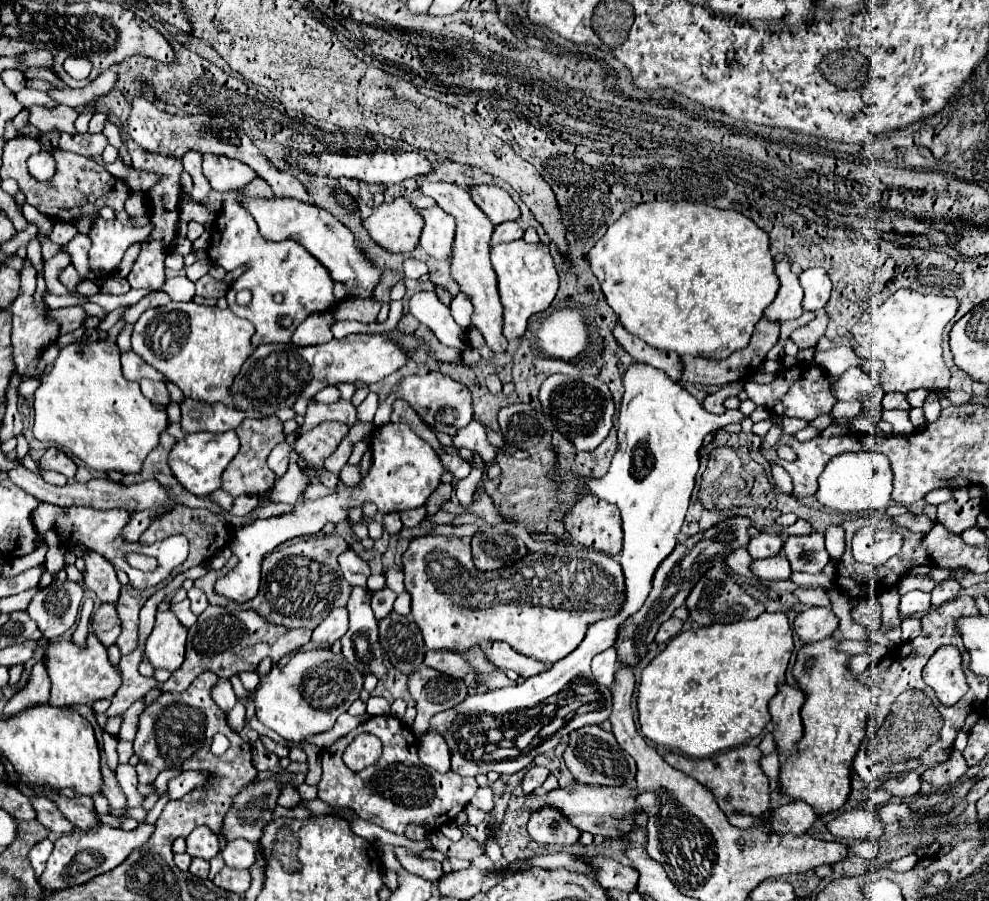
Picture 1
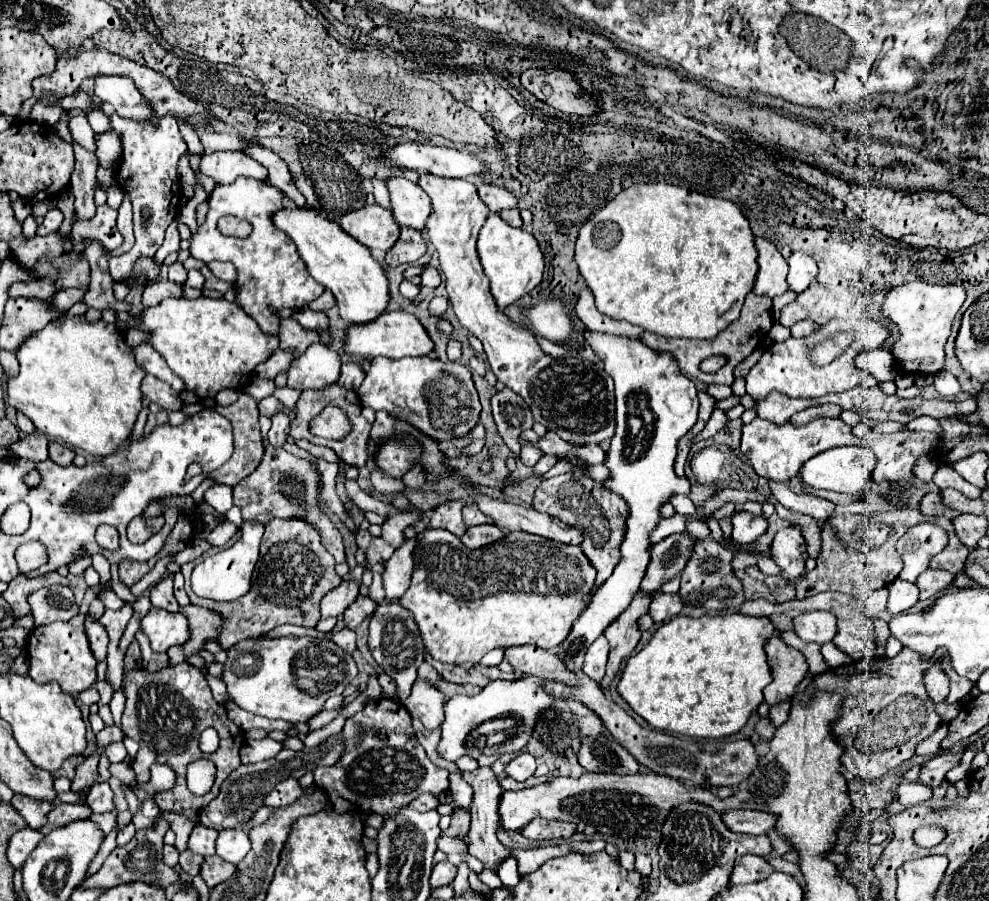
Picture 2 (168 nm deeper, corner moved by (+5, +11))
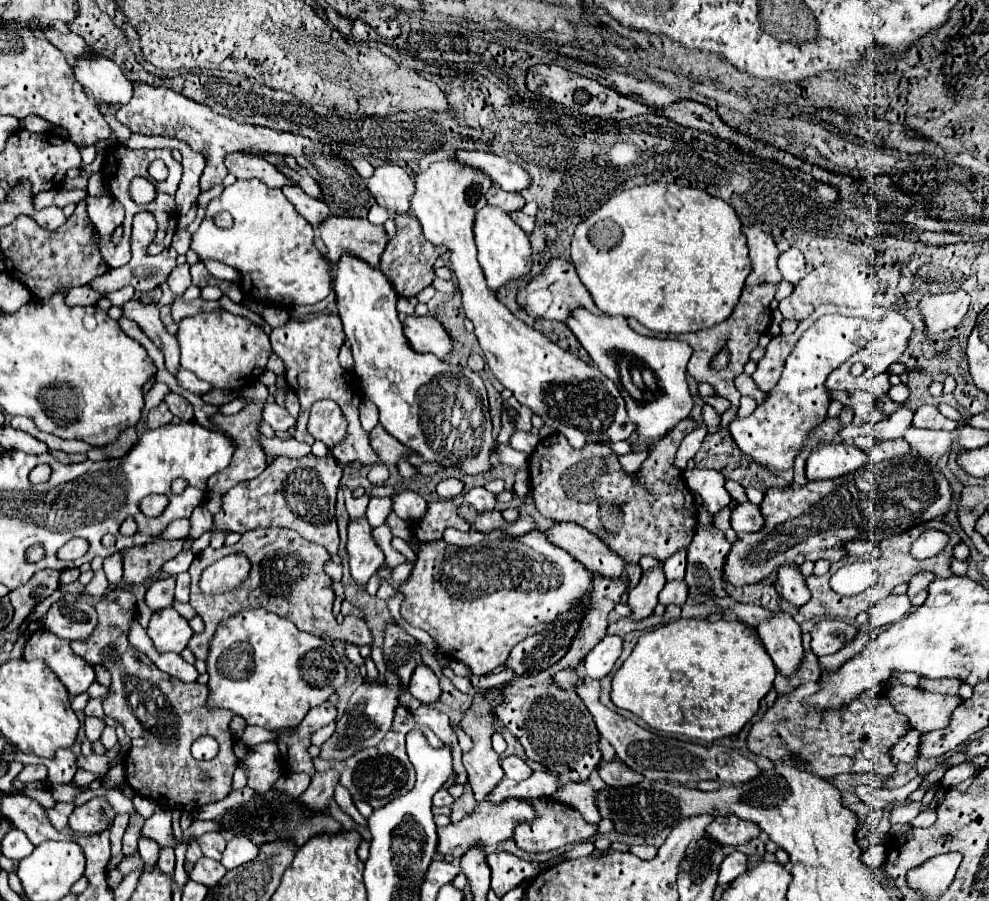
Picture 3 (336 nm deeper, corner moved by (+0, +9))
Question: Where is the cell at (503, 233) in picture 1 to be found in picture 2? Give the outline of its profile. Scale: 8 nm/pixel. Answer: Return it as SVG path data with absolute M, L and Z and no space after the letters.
M515 208L515 210L501 210L499 216L501 216L507 224L511 224L513 227L520 228L523 226L520 210L517 210L517 208Z

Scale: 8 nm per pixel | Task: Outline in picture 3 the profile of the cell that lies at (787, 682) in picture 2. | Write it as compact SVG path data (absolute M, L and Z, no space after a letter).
M776 612L772 618L762 620L756 626L756 632L766 652L774 660L774 666L784 676L792 676L798 670L804 656L802 638L800 638L802 632L798 622L786 612Z

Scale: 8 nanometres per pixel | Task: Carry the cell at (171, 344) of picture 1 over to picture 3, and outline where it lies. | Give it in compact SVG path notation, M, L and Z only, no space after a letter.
M226 310L184 318L176 338L182 350L182 368L194 372L198 378L220 390L242 390L254 384L266 370L266 362L272 352L270 338L262 328Z

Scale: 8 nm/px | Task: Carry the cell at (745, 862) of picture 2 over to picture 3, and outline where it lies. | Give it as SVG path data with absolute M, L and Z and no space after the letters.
M730 850L726 854L726 858L722 860L722 866L718 868L718 884L728 884L732 882L736 876L746 872L746 854L738 852L738 850Z

